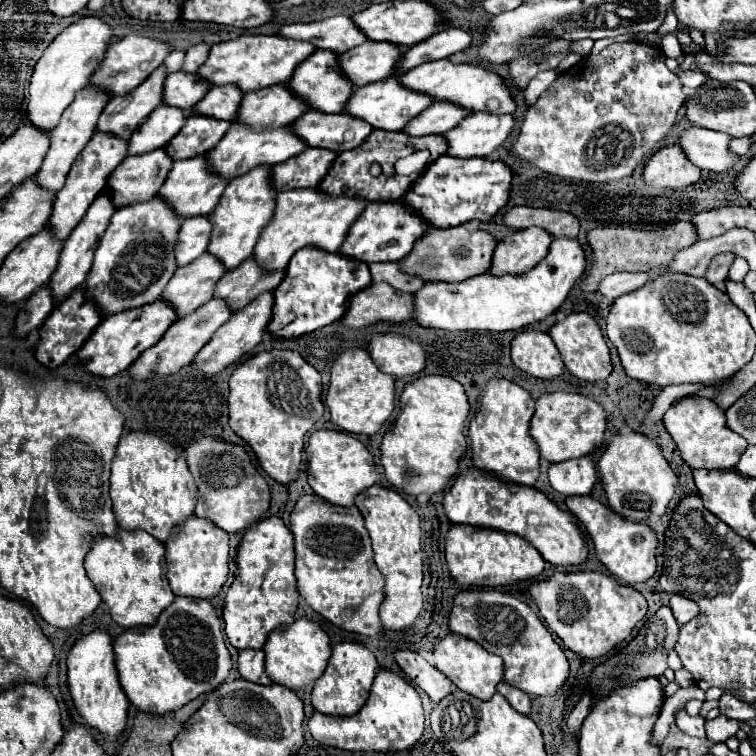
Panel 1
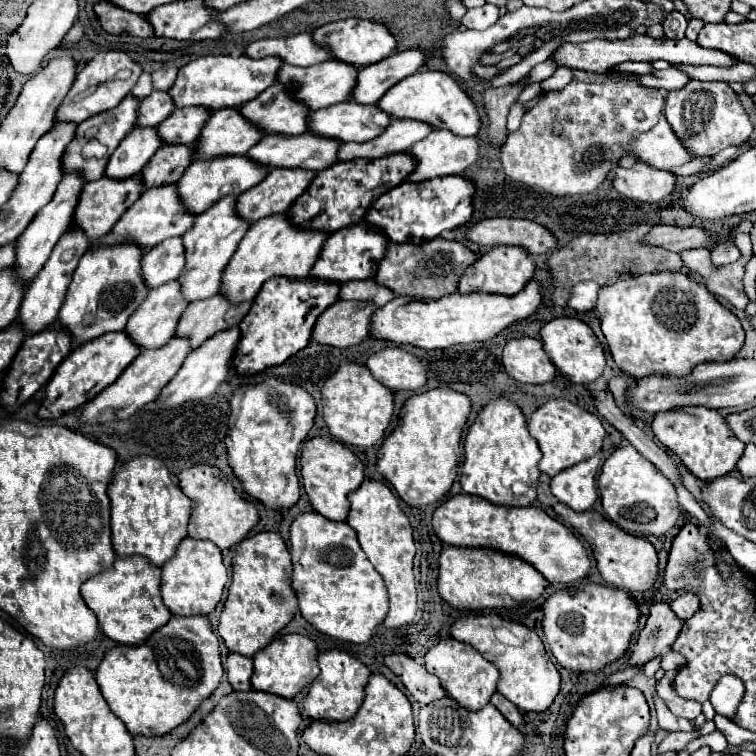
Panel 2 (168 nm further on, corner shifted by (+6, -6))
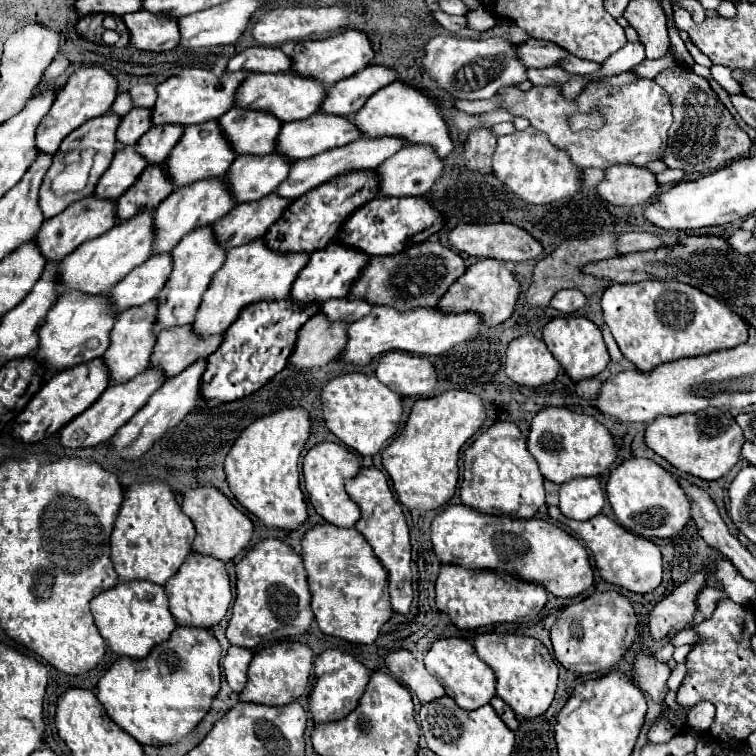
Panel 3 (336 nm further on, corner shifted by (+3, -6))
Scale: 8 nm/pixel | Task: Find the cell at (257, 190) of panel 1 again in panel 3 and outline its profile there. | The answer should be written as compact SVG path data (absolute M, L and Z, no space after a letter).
M208 225L188 233L170 251L170 255L172 255L172 271L168 275L166 285L156 295L158 311L156 311L156 321L154 321L154 335L160 335L160 331L164 331L164 329L188 325L188 323L194 321L196 309L200 305L200 299L202 299L204 291L208 289L208 283L210 283L212 275L222 267L222 263L226 259L226 251L220 245L216 245L212 227L208 227Z

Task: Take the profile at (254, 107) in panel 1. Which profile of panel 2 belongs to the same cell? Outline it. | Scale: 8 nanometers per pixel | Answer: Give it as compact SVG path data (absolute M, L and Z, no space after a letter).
M229 107L229 109L217 109L211 113L209 121L205 123L201 137L197 141L197 145L201 145L201 153L197 153L197 157L219 157L221 153L247 153L253 145L257 145L263 137L263 131L251 123L249 119L245 119L241 115L241 111L237 107Z

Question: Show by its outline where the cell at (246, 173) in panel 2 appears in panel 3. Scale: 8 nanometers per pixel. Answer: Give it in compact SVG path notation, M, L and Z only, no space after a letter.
M224 177L218 179L208 179L208 181L198 181L186 187L176 189L172 195L168 195L158 207L156 207L156 217L154 217L154 243L152 243L152 255L168 253L172 251L180 237L192 233L198 227L206 227L222 219L236 203L232 197L228 197L228 185L224 185Z

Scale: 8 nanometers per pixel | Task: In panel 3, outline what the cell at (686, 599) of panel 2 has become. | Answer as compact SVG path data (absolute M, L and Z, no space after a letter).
M706 587L706 589L700 593L698 601L696 601L696 603L698 603L698 611L704 613L706 617L710 617L710 615L714 613L714 609L716 609L716 603L722 601L722 599L726 599L726 593L724 593L724 591Z

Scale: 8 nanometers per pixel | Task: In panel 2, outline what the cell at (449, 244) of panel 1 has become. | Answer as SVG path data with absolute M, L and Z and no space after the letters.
M435 237L421 245L413 243L391 243L387 255L383 257L379 271L375 275L377 283L387 285L395 291L395 295L411 297L411 299L427 299L427 297L443 297L457 291L457 283L463 271L477 261L477 255L467 249L459 241L449 241Z

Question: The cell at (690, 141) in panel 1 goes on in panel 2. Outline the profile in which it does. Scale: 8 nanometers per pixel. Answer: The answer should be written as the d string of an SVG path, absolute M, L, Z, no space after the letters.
M661 117L659 123L649 129L649 133L643 133L633 145L629 145L629 151L635 153L641 161L653 163L657 169L667 171L681 167L693 159L689 149L673 133L665 117Z

